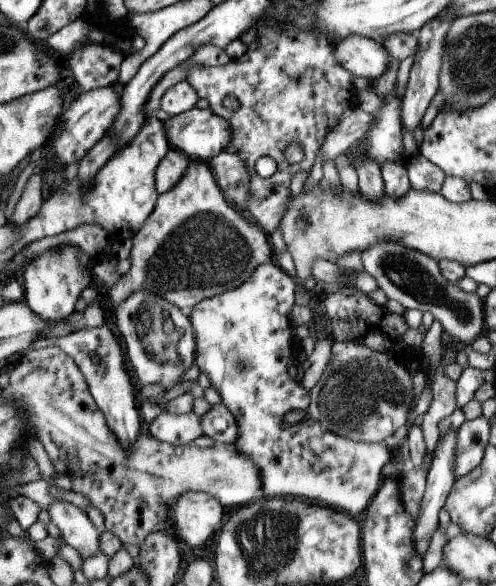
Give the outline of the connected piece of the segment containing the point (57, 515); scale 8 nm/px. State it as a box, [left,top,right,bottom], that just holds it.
[48,501,101,560]

